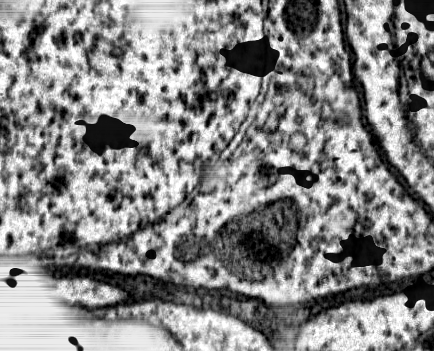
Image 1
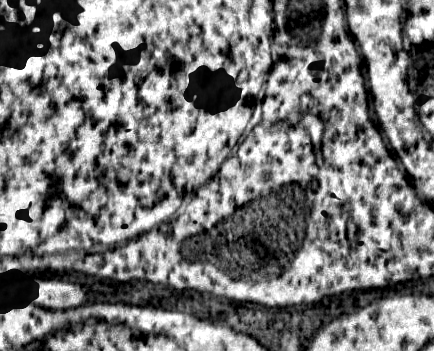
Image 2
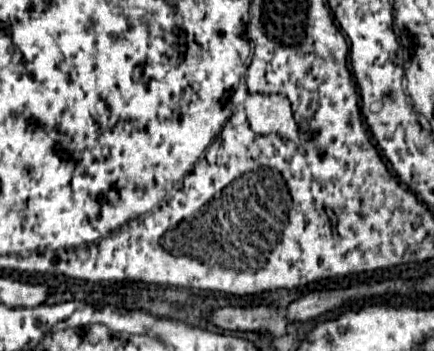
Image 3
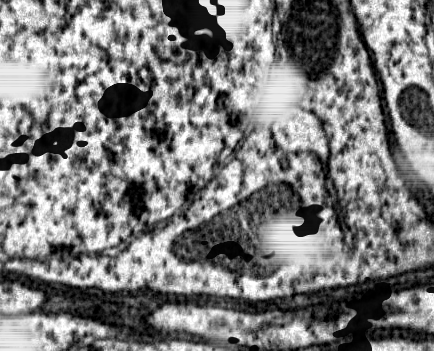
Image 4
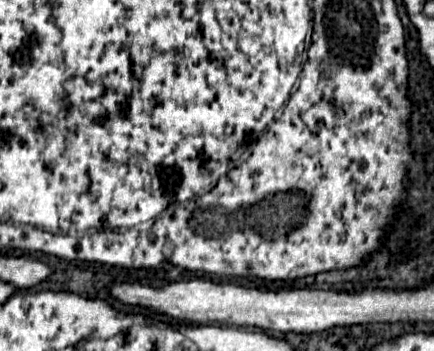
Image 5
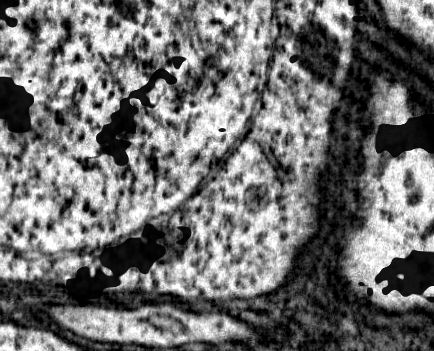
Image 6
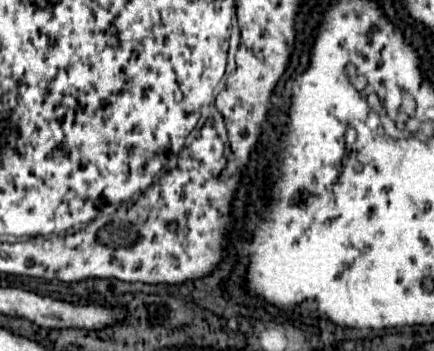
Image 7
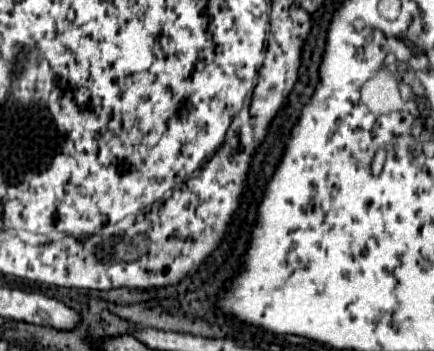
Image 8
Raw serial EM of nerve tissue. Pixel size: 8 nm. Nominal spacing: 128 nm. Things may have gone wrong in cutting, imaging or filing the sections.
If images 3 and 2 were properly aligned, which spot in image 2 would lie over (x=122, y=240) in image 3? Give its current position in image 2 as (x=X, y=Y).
(x=140, y=246)

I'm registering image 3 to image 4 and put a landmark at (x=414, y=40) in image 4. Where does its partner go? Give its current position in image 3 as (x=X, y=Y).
(x=390, y=27)

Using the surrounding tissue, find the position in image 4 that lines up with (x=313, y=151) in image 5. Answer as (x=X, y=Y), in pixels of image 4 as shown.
(x=281, y=172)

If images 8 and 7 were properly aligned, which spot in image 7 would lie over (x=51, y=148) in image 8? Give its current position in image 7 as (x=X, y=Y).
(x=18, y=139)

